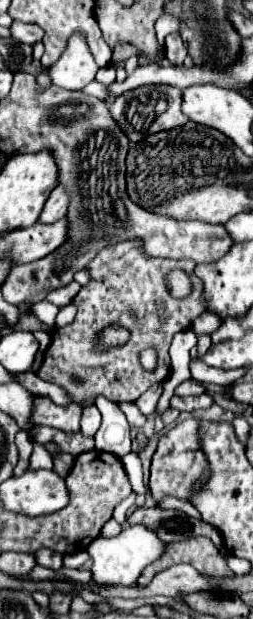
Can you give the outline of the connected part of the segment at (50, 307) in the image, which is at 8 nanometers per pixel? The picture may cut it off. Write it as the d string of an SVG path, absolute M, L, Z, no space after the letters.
M44 300L44 306L36 306L34 310L32 310L32 314L36 314L44 324L48 324L48 326L54 326L54 318L56 318L56 314L58 314L58 306L54 306L52 302L48 302L48 300Z

